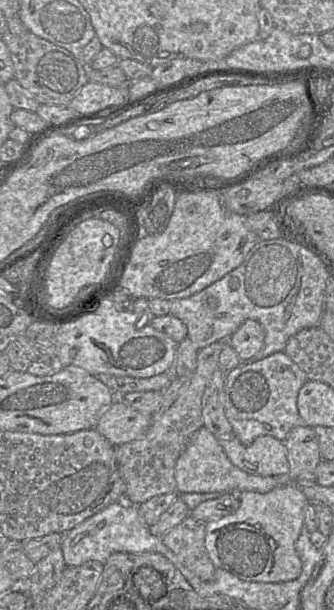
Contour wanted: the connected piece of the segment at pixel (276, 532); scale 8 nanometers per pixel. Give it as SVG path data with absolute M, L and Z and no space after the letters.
M295 484L267 493L241 492L238 497L240 506L236 512L206 523L205 546L214 566L244 581L285 582L298 578L302 563L295 543L310 501Z

